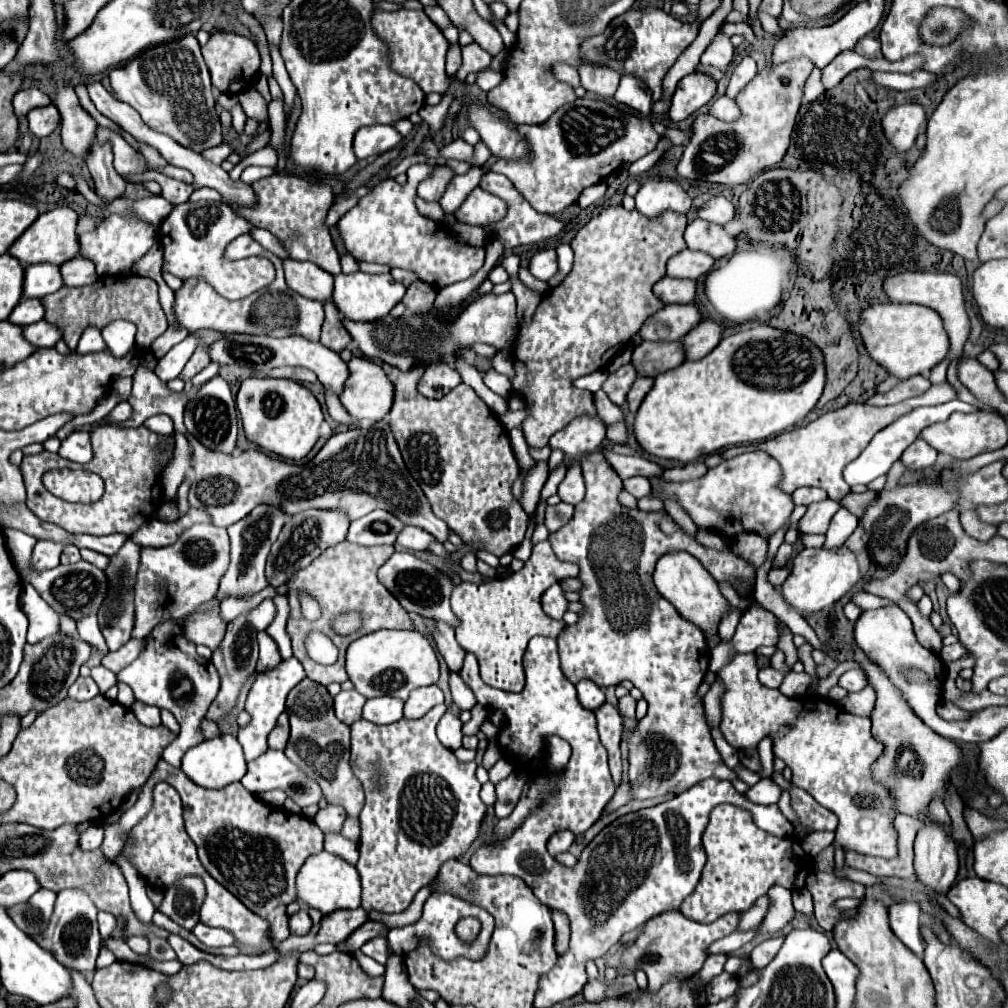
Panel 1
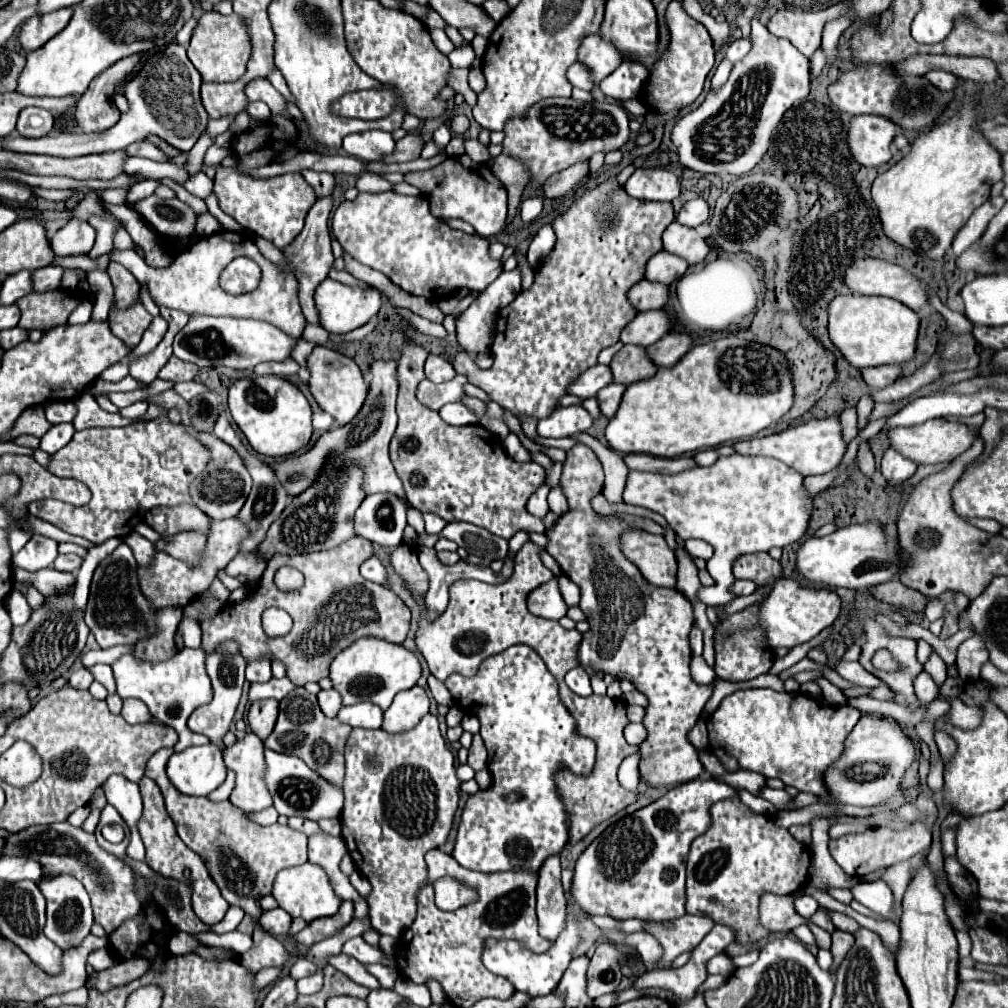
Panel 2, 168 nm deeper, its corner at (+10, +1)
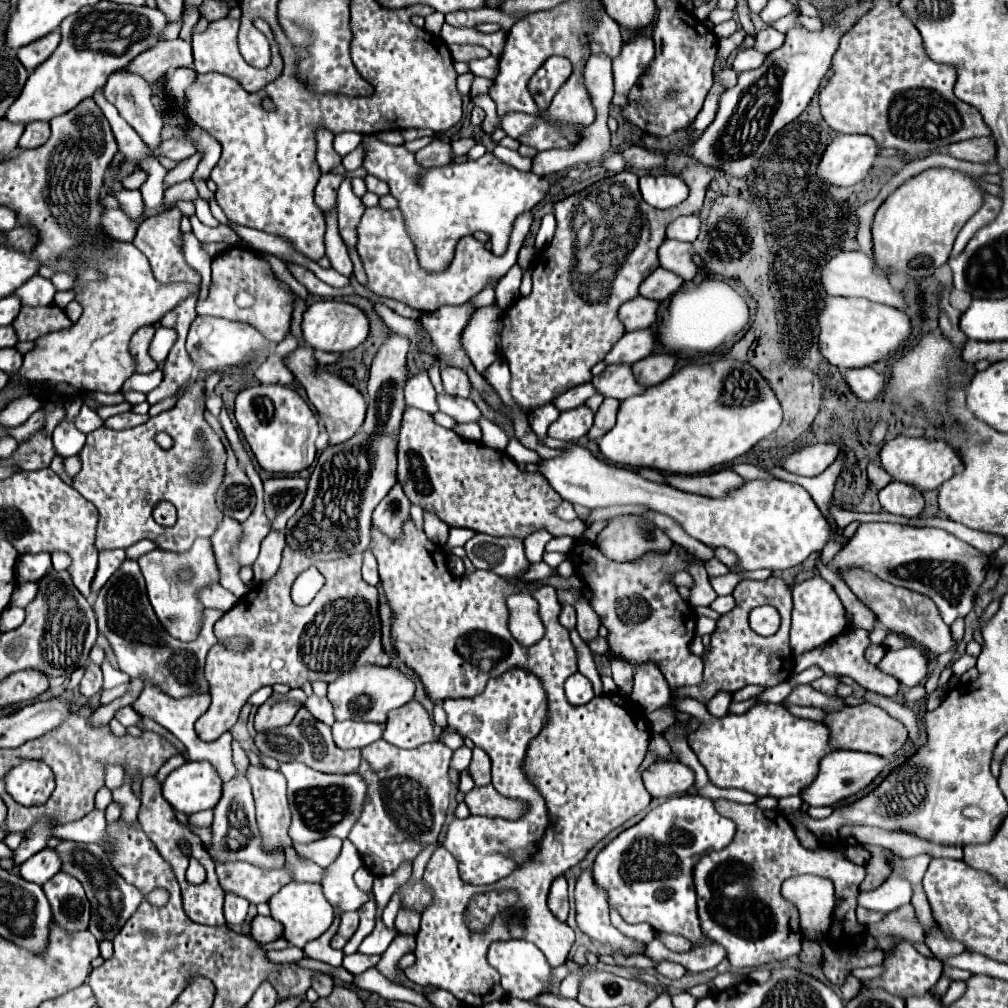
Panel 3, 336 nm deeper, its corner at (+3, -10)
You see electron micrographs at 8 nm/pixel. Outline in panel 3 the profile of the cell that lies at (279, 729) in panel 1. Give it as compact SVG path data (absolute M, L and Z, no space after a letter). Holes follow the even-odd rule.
M268 700L258 708L254 718L256 732L268 732L286 726L292 722L294 714L298 712L298 704L268 704Z

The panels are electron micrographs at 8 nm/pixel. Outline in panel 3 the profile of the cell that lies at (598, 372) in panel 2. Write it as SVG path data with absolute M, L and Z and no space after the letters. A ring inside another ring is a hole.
M588 382L588 384L580 384L580 386L570 388L568 392L560 394L552 404L554 404L558 410L564 412L564 410L572 410L572 408L578 408L578 406L586 404L586 400L588 400L590 396L594 396L594 394L598 394L598 390Z

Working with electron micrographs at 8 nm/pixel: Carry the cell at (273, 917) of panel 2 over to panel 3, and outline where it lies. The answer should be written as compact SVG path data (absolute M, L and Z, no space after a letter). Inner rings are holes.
M256 916L252 920L252 936L256 942L260 944L268 944L268 942L274 942L278 938L284 936L284 928L278 920L274 918L268 918L268 916Z

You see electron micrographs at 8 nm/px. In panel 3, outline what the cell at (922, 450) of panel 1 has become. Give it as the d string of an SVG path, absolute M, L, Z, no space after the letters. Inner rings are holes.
M892 480L880 490L880 504L882 504L882 510L896 516L906 516L906 518L916 518L924 510L922 492L898 480Z

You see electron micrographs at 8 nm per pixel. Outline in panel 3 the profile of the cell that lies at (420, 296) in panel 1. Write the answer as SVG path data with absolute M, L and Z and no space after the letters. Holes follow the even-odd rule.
M406 408L402 417L402 430L398 442L398 482L404 488L408 500L426 512L436 514L442 522L456 528L470 528L474 532L484 532L498 538L518 538L524 540L528 534L538 528L546 528L552 536L572 536L580 538L586 530L582 520L562 522L554 516L554 508L562 502L562 498L554 492L548 480L542 474L526 474L520 472L514 460L500 450L488 448L482 442L462 440L454 430L442 428L434 422L434 418L418 408Z

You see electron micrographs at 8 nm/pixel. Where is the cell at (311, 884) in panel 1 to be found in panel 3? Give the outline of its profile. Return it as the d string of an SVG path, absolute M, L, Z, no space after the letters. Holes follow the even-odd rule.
M290 882L286 884L278 894L270 898L270 910L274 920L284 924L284 938L298 948L304 948L306 942L316 940L322 936L334 922L334 910L332 904L326 900L322 886L312 882Z

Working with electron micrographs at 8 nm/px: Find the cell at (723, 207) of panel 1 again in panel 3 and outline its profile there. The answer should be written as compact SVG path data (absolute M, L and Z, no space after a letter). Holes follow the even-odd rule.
M698 214L680 216L680 218L676 218L676 220L668 226L666 236L668 236L668 238L674 238L674 240L682 240L682 242L692 242L692 240L698 238L700 226L702 226L702 220L700 220Z

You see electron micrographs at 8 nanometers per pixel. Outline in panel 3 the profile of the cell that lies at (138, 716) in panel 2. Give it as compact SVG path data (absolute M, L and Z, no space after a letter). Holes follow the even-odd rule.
M126 706L126 708L120 708L118 712L116 712L116 718L118 718L118 722L122 724L122 726L132 726L132 724L140 724L140 720L142 720L142 716L132 708L132 706Z

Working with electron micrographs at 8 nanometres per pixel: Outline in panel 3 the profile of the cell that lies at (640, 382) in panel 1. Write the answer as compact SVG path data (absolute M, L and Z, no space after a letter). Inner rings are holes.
M604 398L602 406L598 408L598 412L594 416L594 426L590 428L588 436L590 438L602 438L616 424L618 408L620 408L620 400L616 400L616 398Z

